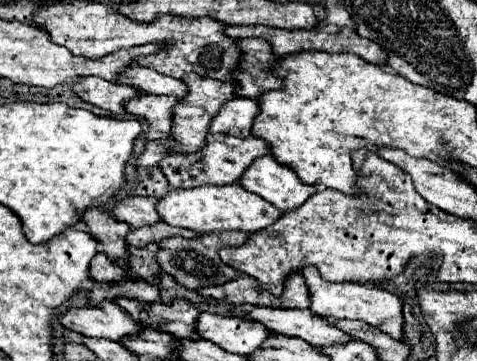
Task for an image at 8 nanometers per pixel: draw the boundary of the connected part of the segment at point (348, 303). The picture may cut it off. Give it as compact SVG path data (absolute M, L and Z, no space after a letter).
M309 266L301 270L309 292L311 292L311 310L319 316L333 316L333 318L347 318L347 320L363 320L371 326L377 326L379 330L387 332L391 338L401 340L403 338L403 304L399 296L373 286L373 284L353 284L353 282L327 282L319 276L317 268Z

